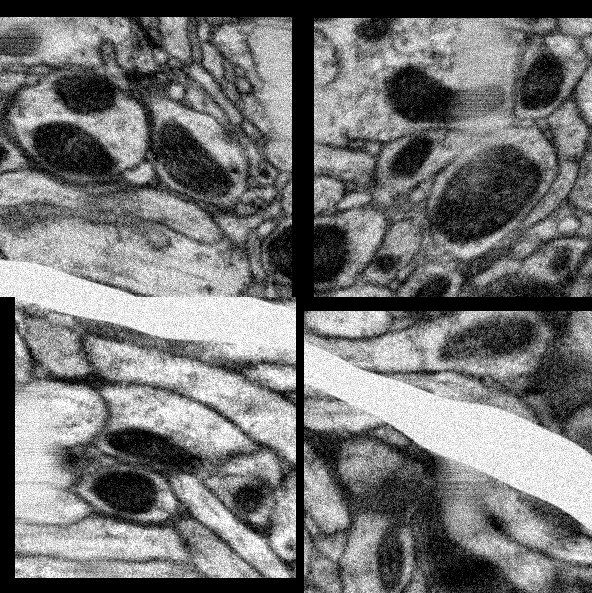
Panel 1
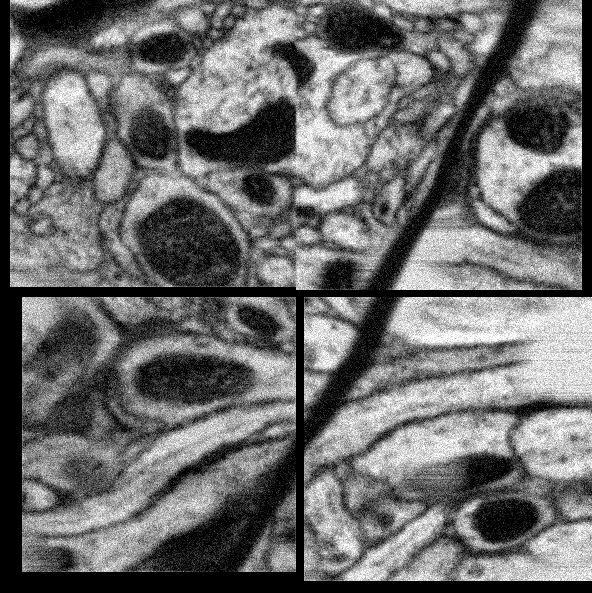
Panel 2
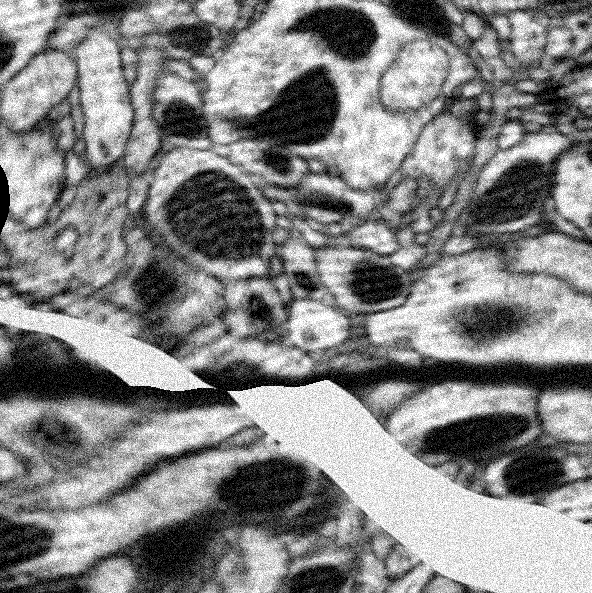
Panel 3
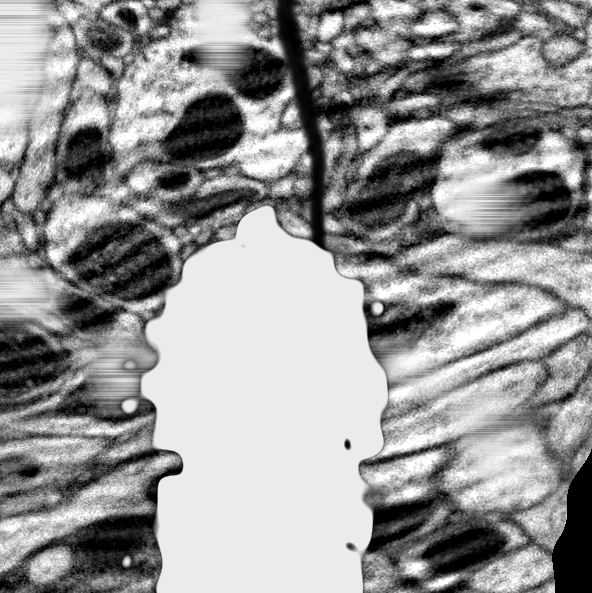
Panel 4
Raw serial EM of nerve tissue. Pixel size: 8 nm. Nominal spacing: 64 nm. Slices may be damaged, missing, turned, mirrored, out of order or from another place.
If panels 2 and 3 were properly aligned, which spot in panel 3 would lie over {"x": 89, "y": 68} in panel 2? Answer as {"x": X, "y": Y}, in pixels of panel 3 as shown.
{"x": 125, "y": 44}

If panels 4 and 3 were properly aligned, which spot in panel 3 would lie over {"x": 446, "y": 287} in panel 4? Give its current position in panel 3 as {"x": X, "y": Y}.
{"x": 554, "y": 289}

